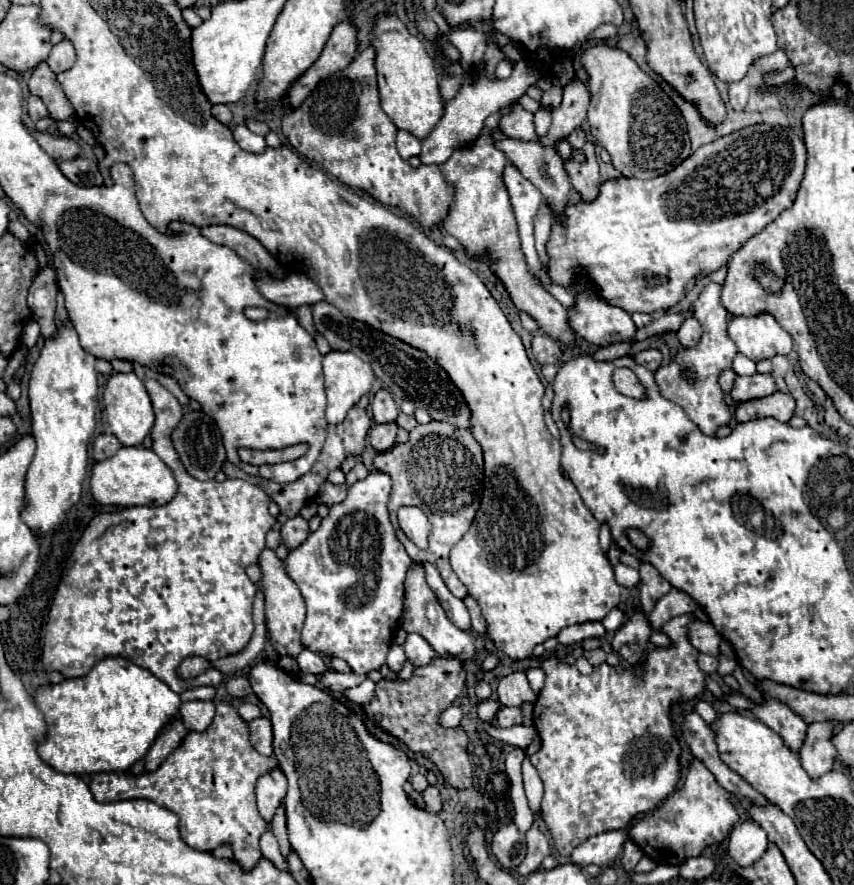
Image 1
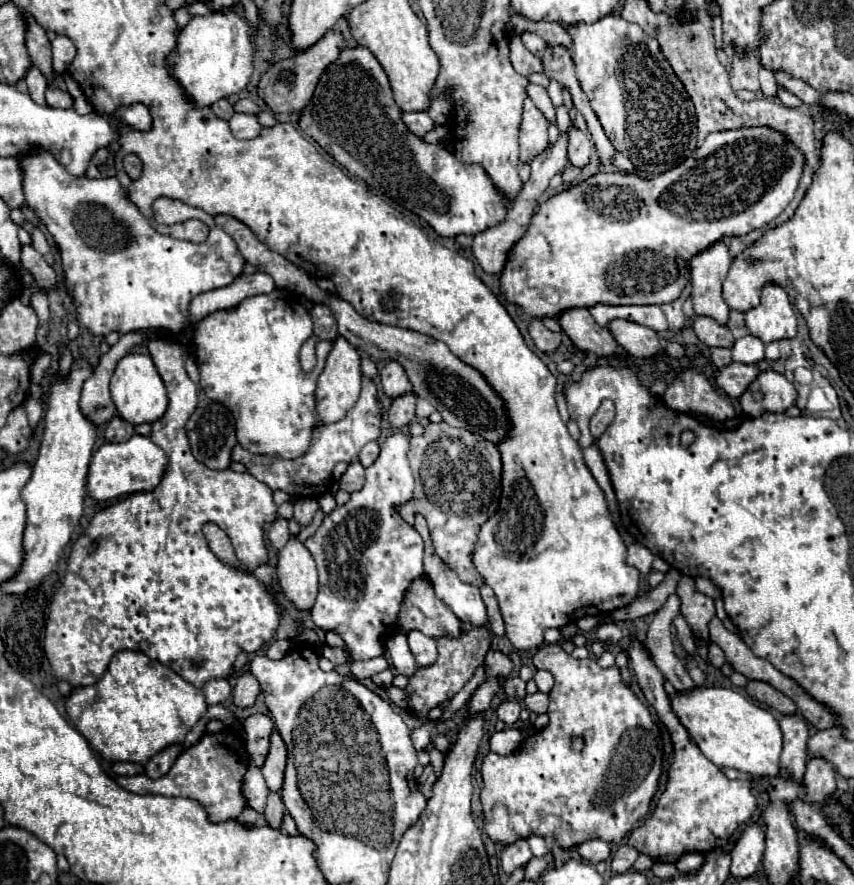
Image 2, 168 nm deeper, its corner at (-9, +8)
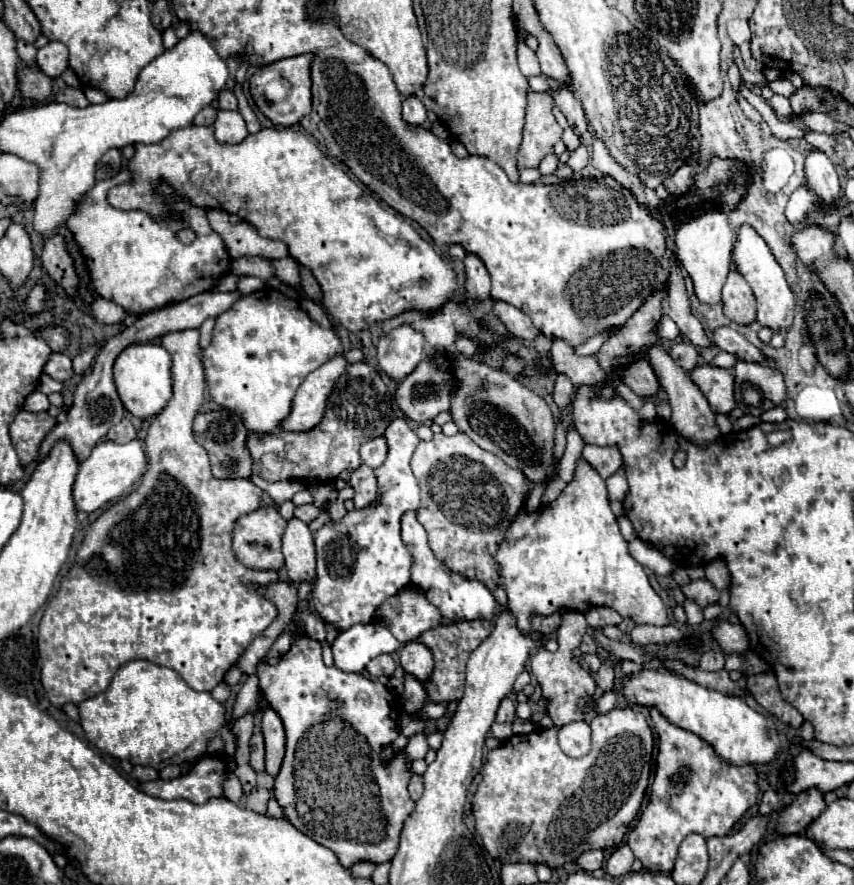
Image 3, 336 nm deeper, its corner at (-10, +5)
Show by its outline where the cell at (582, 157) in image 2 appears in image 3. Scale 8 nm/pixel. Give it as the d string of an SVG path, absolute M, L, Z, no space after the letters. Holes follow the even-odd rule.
M560 85L558 89L552 91L554 95L554 103L558 105L558 109L564 113L564 117L568 119L570 127L576 131L576 135L582 135L588 125L586 125L586 117L584 117L584 109L580 105L580 101L574 97L572 89L568 85Z

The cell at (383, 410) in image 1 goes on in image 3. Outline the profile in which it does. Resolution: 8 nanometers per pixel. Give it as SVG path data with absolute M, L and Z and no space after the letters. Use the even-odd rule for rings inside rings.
M400 325L380 337L378 363L392 379L402 381L424 359L424 347L426 339L420 331L410 325Z

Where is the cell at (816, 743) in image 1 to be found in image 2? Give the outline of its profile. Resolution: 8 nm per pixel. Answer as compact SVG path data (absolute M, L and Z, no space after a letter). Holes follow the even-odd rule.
M811 756L807 762L807 772L803 776L805 802L823 804L835 792L835 768L827 758Z

